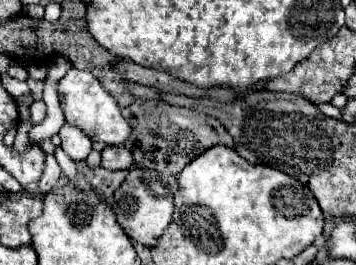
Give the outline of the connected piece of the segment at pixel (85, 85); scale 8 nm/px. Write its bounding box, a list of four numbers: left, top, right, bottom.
[58,68,130,144]

